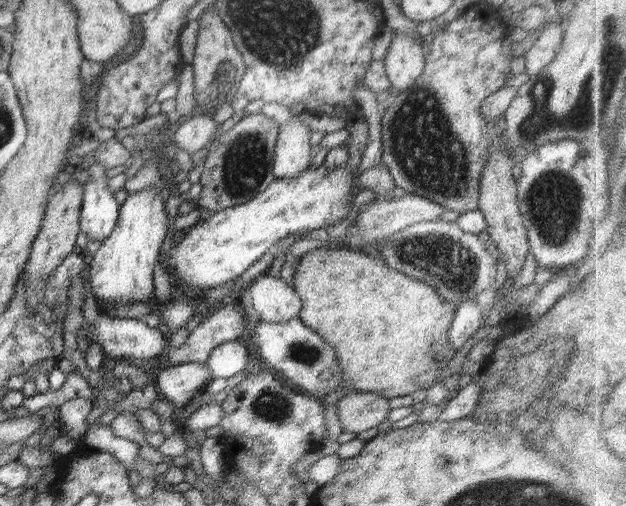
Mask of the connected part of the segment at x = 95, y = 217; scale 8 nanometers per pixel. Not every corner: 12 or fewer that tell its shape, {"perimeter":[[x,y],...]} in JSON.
{"perimeter":[[92,155],[83,187],[80,231],[104,241],[121,203],[109,191],[107,169]]}

